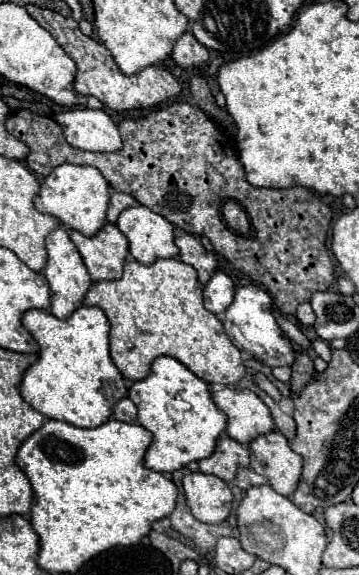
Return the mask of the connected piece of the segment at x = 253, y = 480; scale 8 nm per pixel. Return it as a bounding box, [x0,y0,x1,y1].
[236,468,268,492]

